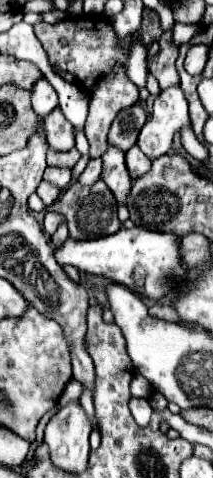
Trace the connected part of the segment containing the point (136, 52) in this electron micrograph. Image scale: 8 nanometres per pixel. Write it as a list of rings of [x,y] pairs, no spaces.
[[[131,46],[131,56],[127,60],[127,76],[137,88],[145,88],[147,84],[147,66],[145,66],[145,50],[143,46]]]

